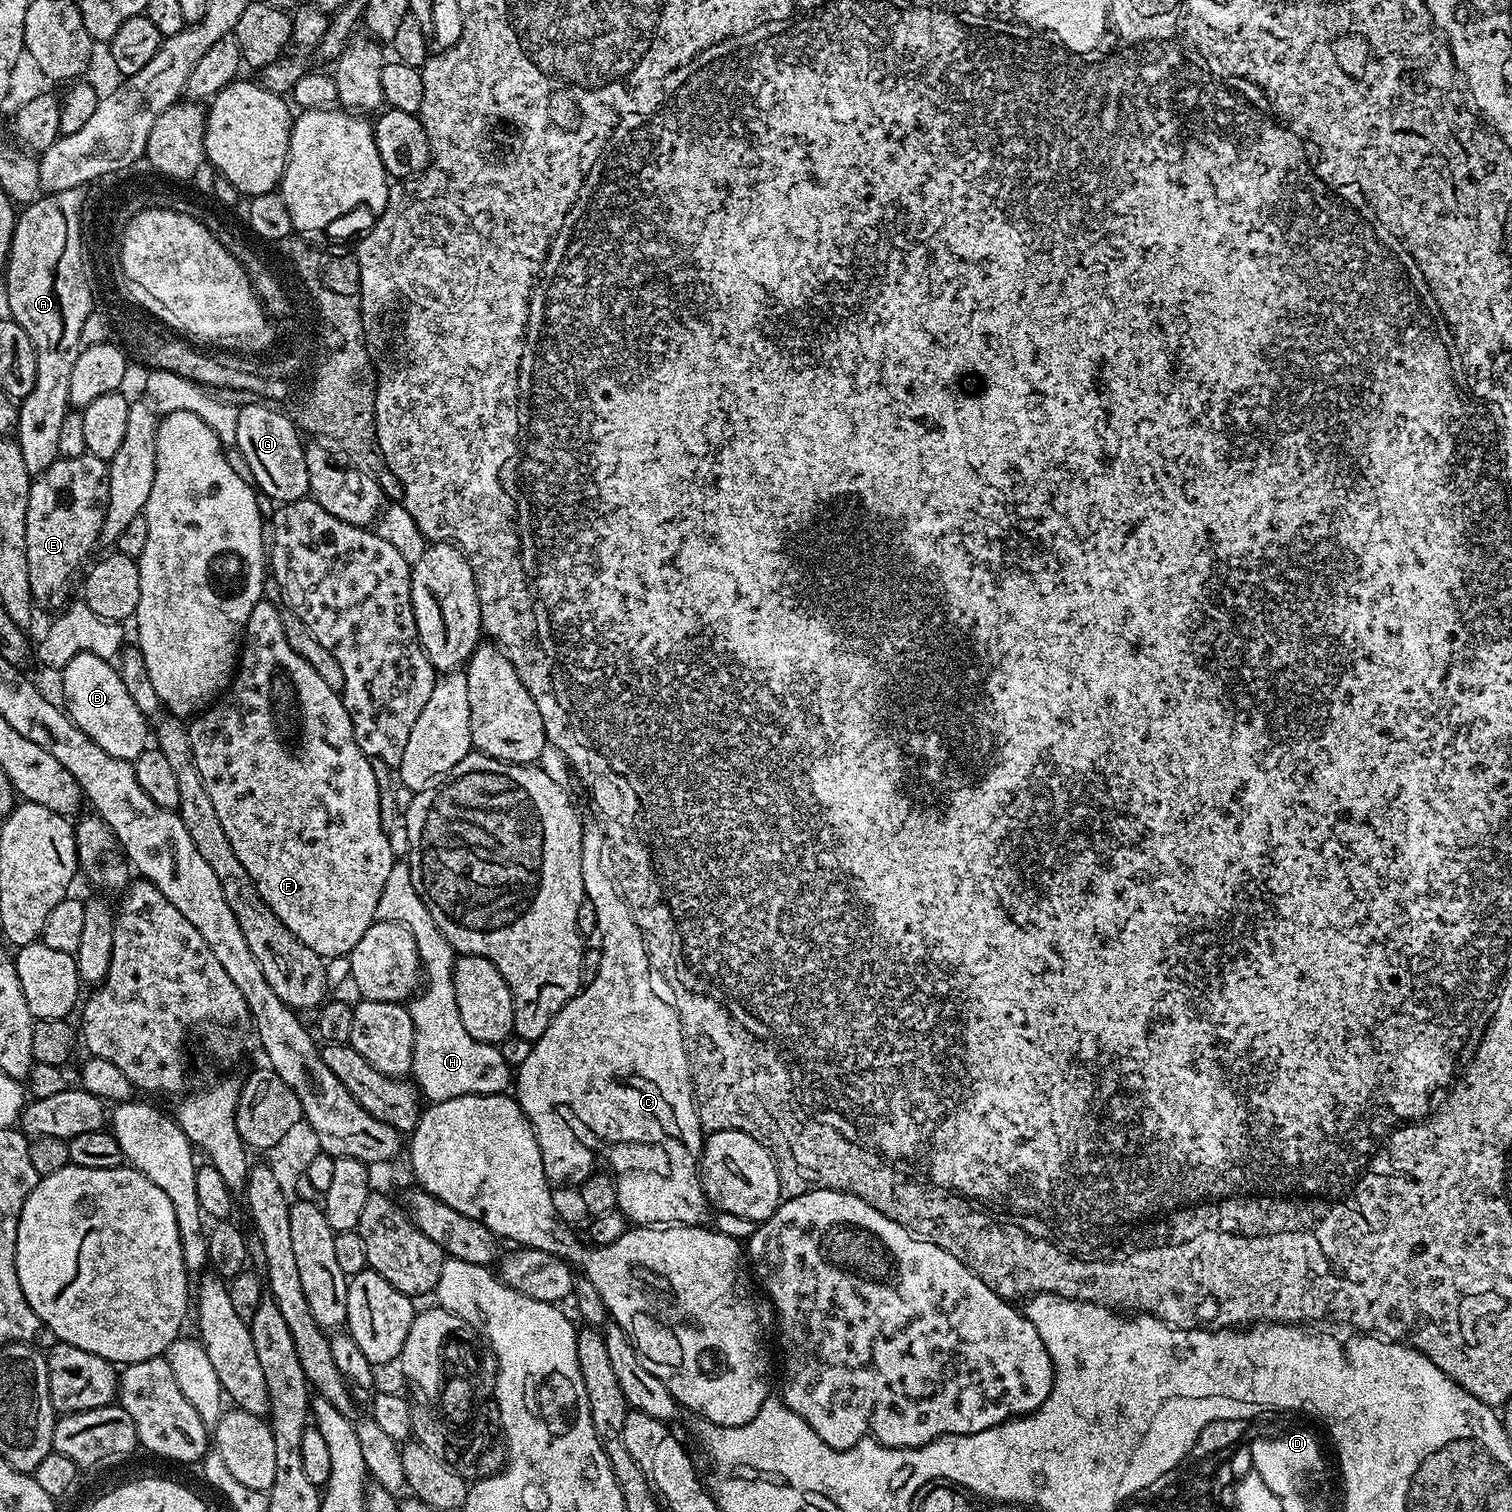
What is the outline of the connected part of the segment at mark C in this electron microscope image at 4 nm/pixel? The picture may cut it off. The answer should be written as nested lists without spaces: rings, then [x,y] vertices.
[[[590,822],[584,824],[582,834],[582,886],[586,899],[597,908],[597,928],[601,938],[598,949],[601,952],[601,965],[598,969],[598,978],[589,985],[581,987],[564,1009],[557,1014],[546,1026],[546,1034],[538,1038],[531,1045],[528,1057],[520,1064],[520,1069],[514,1072],[514,1098],[520,1103],[520,1109],[526,1114],[526,1118],[532,1123],[532,1129],[536,1135],[536,1141],[542,1154],[542,1166],[546,1170],[546,1178],[549,1184],[559,1186],[567,1180],[573,1180],[576,1186],[583,1184],[586,1175],[584,1169],[584,1156],[580,1151],[584,1144],[604,1144],[604,1156],[608,1159],[607,1167],[616,1181],[616,1206],[633,1225],[636,1226],[671,1226],[674,1224],[687,1224],[689,1226],[700,1226],[710,1213],[708,1196],[704,1193],[704,1187],[700,1181],[700,1150],[704,1146],[705,1133],[700,1126],[700,1115],[696,1112],[696,1097],[692,1090],[692,1070],[688,1059],[688,1049],[684,1043],[682,1021],[675,1007],[668,1004],[652,989],[652,980],[648,977],[650,965],[648,963],[648,948],[644,945],[644,934],[636,925],[636,918],[632,909],[628,907],[627,899],[616,887],[616,881],[609,869],[606,867],[606,841],[603,827],[599,823]]]

